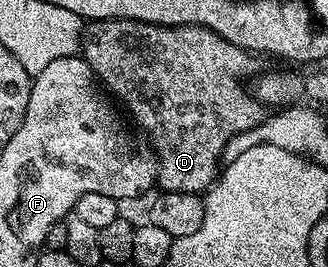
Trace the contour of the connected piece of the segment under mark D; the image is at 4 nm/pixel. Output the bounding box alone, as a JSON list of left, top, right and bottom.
[83,20,267,194]

